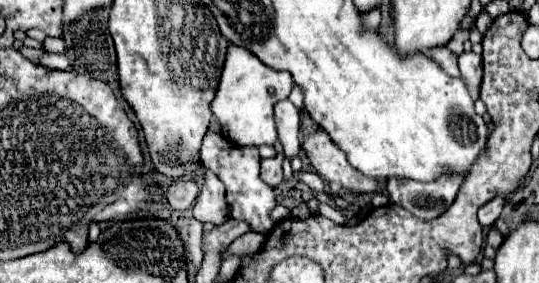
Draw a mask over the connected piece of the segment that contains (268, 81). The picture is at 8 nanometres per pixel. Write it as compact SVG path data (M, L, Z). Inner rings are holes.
M230 45L226 53L226 63L220 77L220 87L210 105L212 115L222 127L226 139L236 145L274 145L276 125L274 125L274 103L287 99L294 87L292 75L286 71L274 71L266 67L252 51L246 47ZM274 91L274 94L270 93Z

